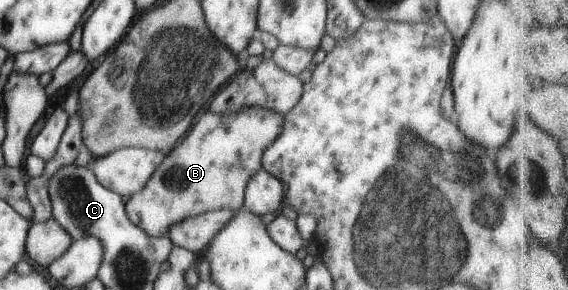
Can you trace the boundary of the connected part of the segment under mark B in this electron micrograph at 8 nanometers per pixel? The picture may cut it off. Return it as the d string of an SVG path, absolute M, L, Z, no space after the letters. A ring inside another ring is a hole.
M246 107L234 114L204 112L202 118L192 126L190 134L167 153L165 159L154 169L143 190L126 200L128 218L150 236L167 235L170 225L210 211L227 210L236 212L244 206L248 181L263 168L262 155L274 144L282 132L285 118L266 107Z

